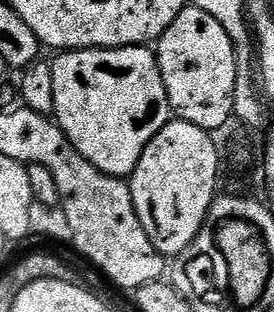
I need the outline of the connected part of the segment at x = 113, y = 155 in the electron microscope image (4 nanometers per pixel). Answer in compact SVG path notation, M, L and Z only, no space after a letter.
M148 46L140 47L119 47L107 48L105 50L92 51L64 51L56 56L57 60L51 63L51 68L55 71L54 77L54 111L56 126L61 130L69 144L90 163L96 171L101 171L110 177L129 177L132 176L137 163L141 159L143 149L147 149L147 145L151 141L151 137L155 137L155 133L159 133L159 129L163 129L171 122L171 108L169 98L167 97L167 89L163 85L163 77L161 70L157 64L157 56Z

